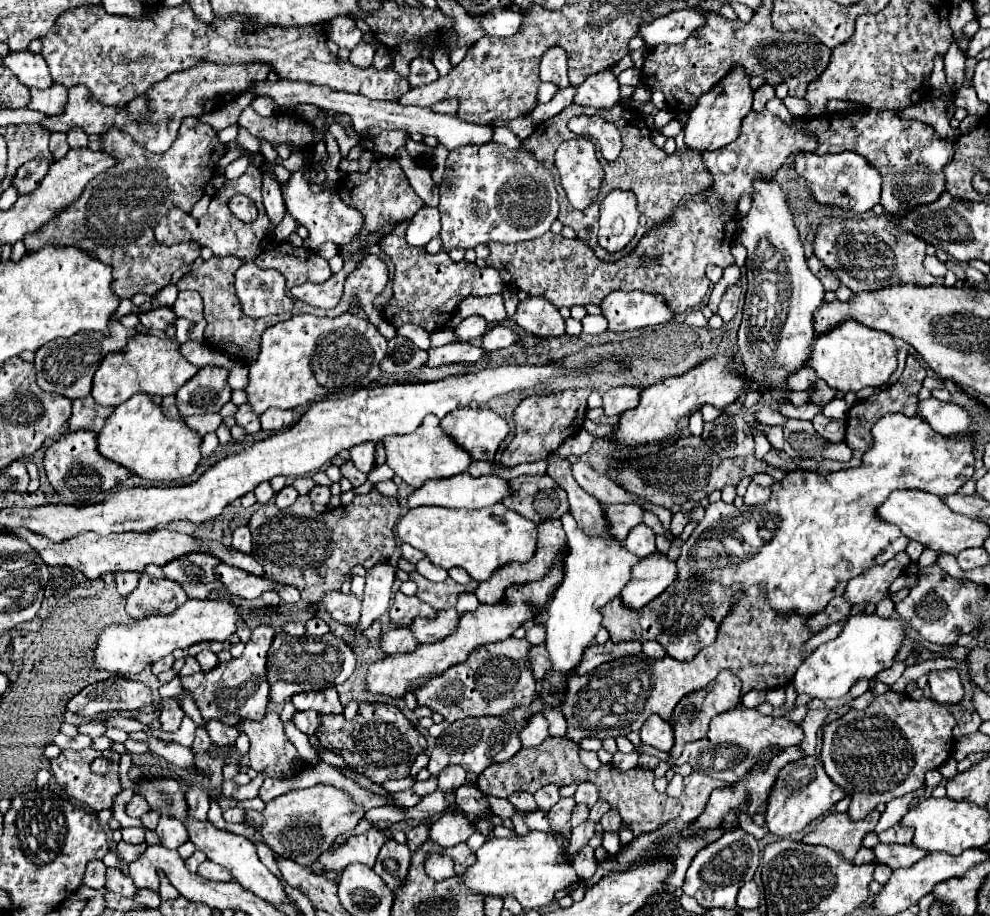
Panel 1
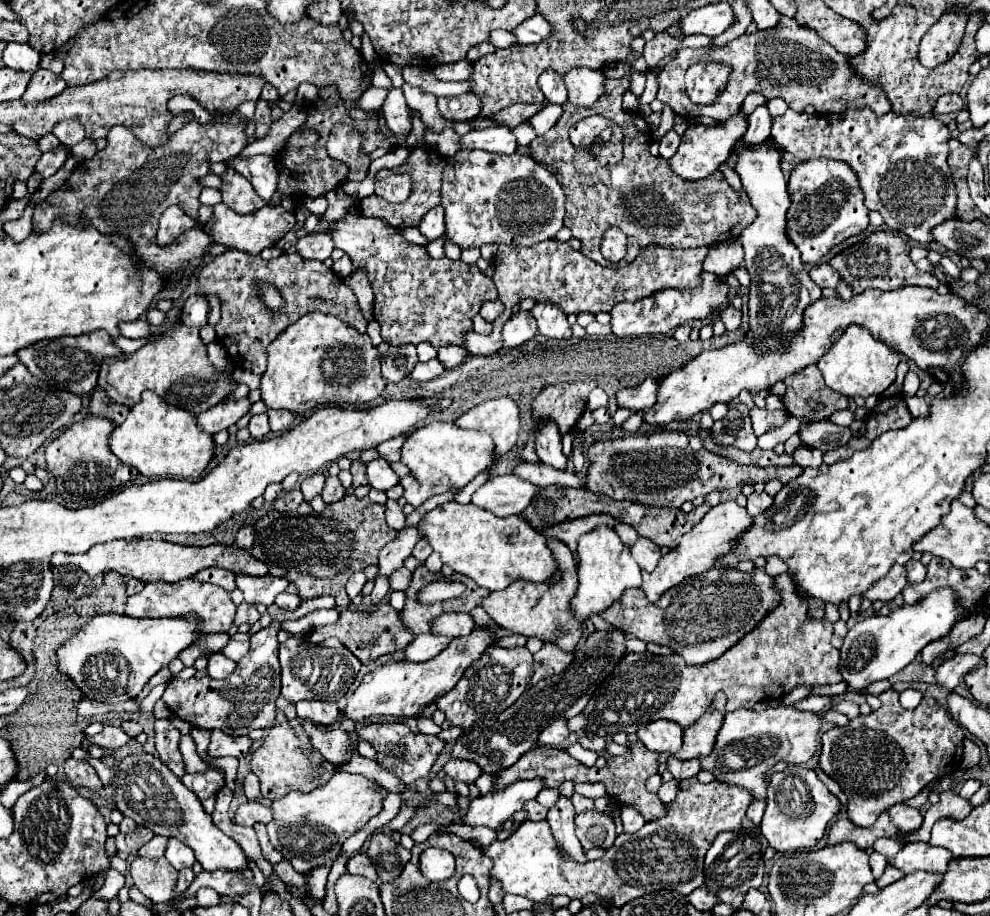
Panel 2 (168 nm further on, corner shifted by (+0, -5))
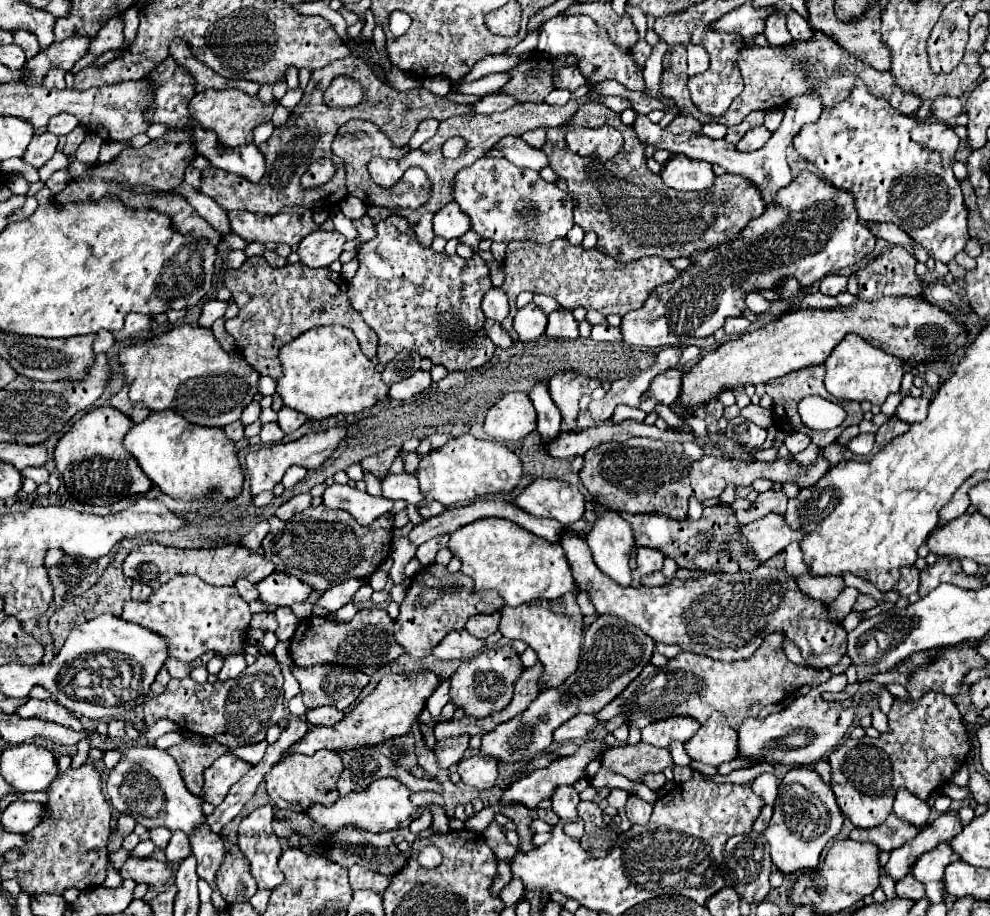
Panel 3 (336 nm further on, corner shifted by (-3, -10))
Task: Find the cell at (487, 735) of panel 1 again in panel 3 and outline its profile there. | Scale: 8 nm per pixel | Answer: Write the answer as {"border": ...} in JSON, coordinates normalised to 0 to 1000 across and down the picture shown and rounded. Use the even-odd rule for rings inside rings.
{"border":[[[604,672],[590,692],[586,725],[582,734],[574,738],[566,751],[552,751],[545,755],[543,762],[537,764],[525,782],[519,782],[511,790],[503,790],[497,799],[491,799],[483,821],[487,825],[501,828],[505,838],[525,830],[535,830],[558,812],[558,799],[574,784],[586,777],[602,779],[612,769],[616,769],[634,749],[634,745],[646,736],[648,727],[657,723],[659,712],[661,699],[646,690],[646,686],[636,683],[620,672]]]}

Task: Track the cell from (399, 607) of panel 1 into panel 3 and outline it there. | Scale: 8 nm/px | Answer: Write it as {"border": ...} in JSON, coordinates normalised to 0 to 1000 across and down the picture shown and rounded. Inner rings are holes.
{"border":[[[368,664],[349,681],[333,675],[325,675],[325,672],[313,672],[301,681],[295,694],[293,716],[301,727],[317,727],[323,723],[333,723],[333,725],[356,727],[376,738],[380,729],[408,714],[408,707],[404,707],[404,703],[398,699],[396,686],[398,686],[398,679],[392,672],[392,668],[382,664]]]}

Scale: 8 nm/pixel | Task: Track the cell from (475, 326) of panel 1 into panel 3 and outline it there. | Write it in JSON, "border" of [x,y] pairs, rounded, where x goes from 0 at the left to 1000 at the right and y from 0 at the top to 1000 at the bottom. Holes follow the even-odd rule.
{"border":[[[491,349],[491,352],[489,352],[489,360],[493,362],[493,369],[495,369],[503,380],[513,380],[513,378],[517,378],[515,367],[505,358],[503,352],[499,352],[499,349]]]}

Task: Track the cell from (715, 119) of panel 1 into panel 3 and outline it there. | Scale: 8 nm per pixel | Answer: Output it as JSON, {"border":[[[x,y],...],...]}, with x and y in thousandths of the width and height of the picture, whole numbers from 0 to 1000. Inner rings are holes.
{"border":[[[679,170],[673,181],[669,181],[669,197],[673,203],[695,210],[713,207],[721,201],[721,183],[711,175],[699,175],[695,170]]]}

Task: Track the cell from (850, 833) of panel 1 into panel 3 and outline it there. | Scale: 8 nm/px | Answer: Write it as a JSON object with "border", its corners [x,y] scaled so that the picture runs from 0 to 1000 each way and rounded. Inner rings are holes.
{"border":[[[899,889],[897,895],[881,906],[869,906],[863,904],[859,908],[859,917],[869,917],[869,919],[881,919],[887,924],[889,930],[901,930],[909,926],[913,919],[921,917],[929,908],[927,902],[921,902],[913,895],[909,895],[905,889]]]}

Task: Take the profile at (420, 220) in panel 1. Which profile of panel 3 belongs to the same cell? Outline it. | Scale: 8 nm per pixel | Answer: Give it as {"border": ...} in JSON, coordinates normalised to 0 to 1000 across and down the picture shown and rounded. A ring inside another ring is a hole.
{"border":[[[455,221],[448,227],[444,227],[438,236],[438,255],[446,258],[451,262],[463,260],[469,253],[473,253],[473,236],[467,234],[467,229]]]}

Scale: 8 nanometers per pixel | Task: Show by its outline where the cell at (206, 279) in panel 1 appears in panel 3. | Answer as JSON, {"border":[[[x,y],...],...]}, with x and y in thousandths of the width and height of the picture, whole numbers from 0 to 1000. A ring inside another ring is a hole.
{"border":[[[255,279],[240,295],[228,295],[226,312],[234,319],[234,328],[242,338],[238,347],[228,349],[228,362],[236,367],[238,380],[246,393],[265,410],[283,413],[285,406],[281,382],[289,373],[301,369],[305,362],[329,354],[354,358],[364,371],[368,386],[372,391],[380,389],[380,362],[376,362],[376,358],[368,354],[364,341],[356,336],[349,321],[352,308],[335,299],[333,293],[311,293],[305,286],[289,288],[287,293],[275,293],[267,279]]]}

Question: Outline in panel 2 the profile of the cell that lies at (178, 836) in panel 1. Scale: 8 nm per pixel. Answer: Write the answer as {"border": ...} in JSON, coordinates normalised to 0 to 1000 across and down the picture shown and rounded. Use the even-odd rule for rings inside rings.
{"border":[[[171,916],[167,936],[171,938],[171,942],[173,942],[179,951],[183,951],[185,947],[195,947],[195,942],[197,942],[195,927],[193,927],[193,925],[187,925],[187,920],[183,920],[183,918],[179,918],[179,916]]]}

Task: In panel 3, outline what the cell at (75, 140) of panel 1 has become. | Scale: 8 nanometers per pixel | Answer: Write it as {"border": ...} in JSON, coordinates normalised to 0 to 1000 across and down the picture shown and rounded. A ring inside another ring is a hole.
{"border":[[[59,124],[48,133],[48,144],[53,144],[55,148],[67,148],[71,146],[81,133],[77,131],[77,127],[71,124]]]}

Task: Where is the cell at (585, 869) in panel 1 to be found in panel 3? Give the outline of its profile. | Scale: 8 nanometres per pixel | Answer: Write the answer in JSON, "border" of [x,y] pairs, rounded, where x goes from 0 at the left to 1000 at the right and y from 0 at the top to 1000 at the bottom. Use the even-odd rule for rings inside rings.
{"border":[[[566,858],[558,869],[558,884],[564,889],[566,895],[582,897],[584,895],[584,886],[582,886],[584,876],[586,876],[584,865],[578,858]]]}

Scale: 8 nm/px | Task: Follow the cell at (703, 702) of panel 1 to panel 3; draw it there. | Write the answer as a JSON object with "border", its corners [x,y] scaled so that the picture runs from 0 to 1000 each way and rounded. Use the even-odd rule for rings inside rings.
{"border":[[[721,777],[713,790],[691,812],[695,825],[699,830],[725,836],[729,832],[737,832],[745,821],[745,801],[735,793],[733,782]]]}

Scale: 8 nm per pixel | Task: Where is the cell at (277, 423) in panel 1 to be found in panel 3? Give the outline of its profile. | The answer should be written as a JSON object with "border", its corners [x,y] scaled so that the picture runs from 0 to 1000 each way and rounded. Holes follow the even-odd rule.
{"border":[[[287,443],[287,445],[281,450],[281,465],[287,469],[287,474],[293,474],[293,472],[301,469],[307,461],[309,461],[307,452],[303,452],[303,450],[295,448],[295,445],[289,445],[289,443]]]}

